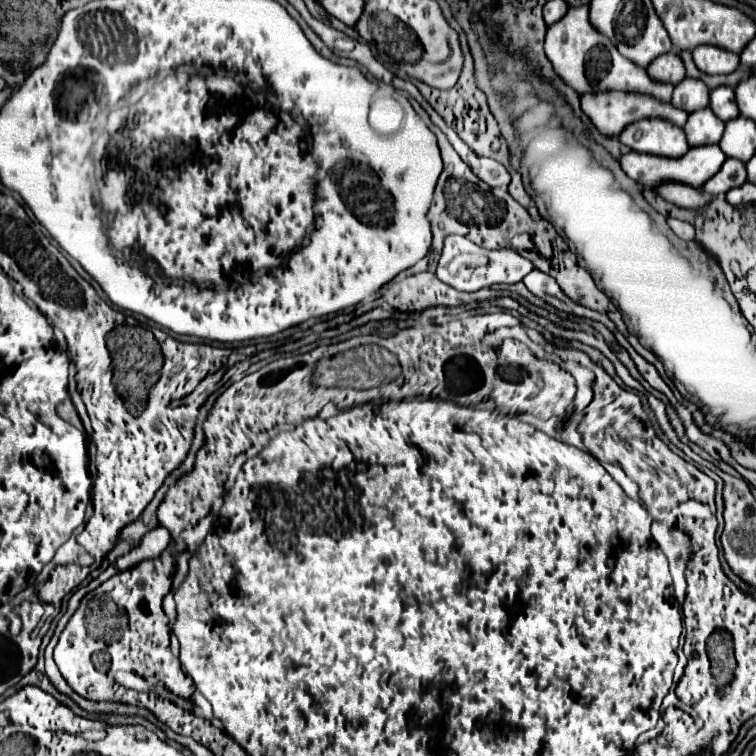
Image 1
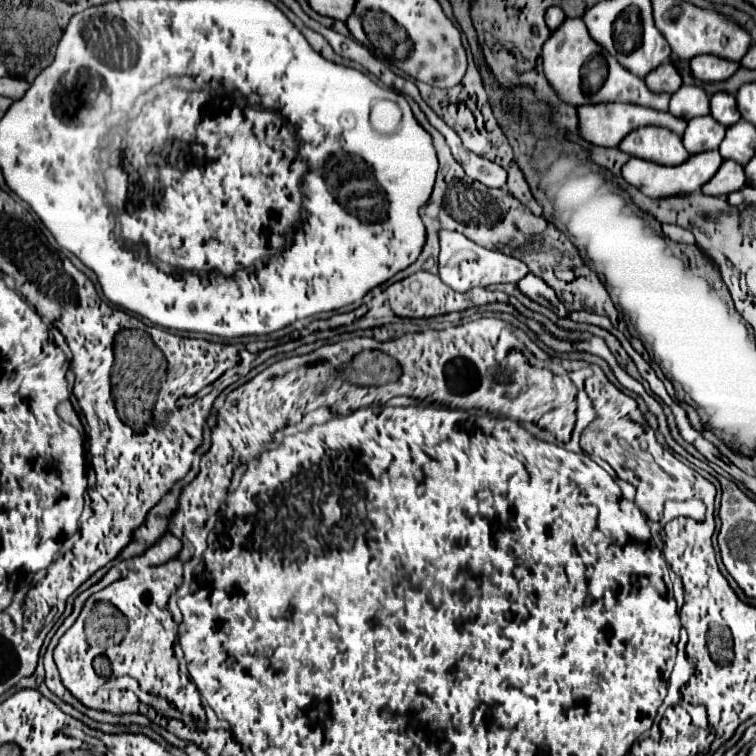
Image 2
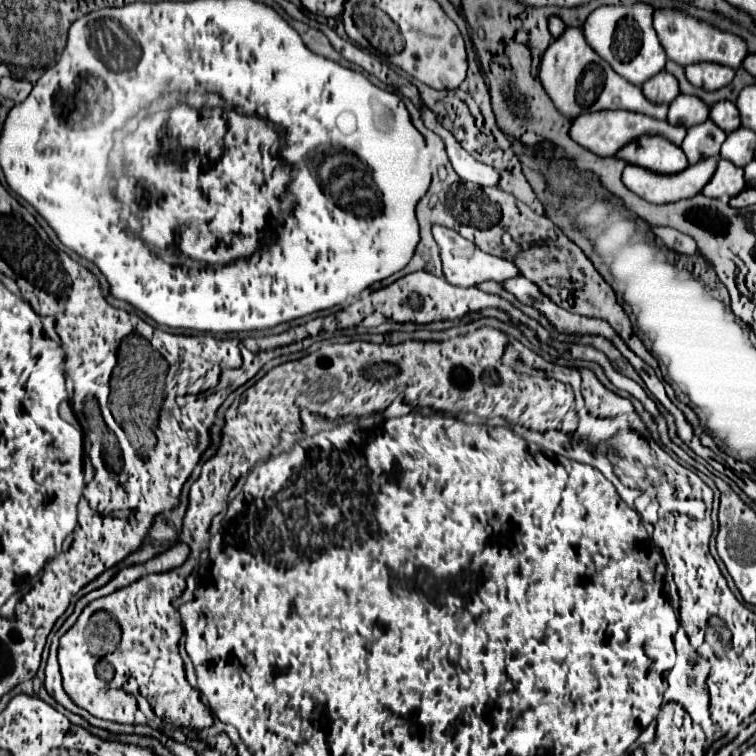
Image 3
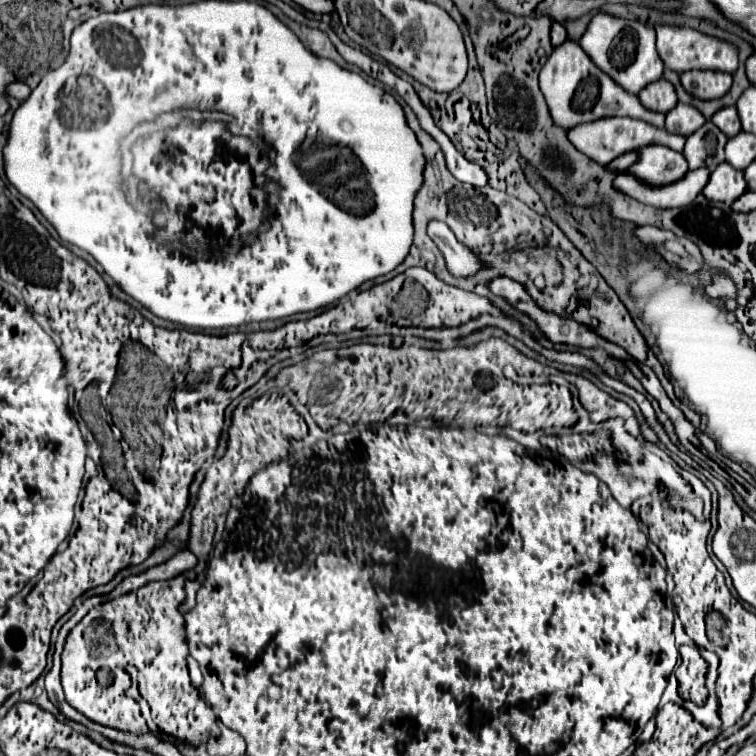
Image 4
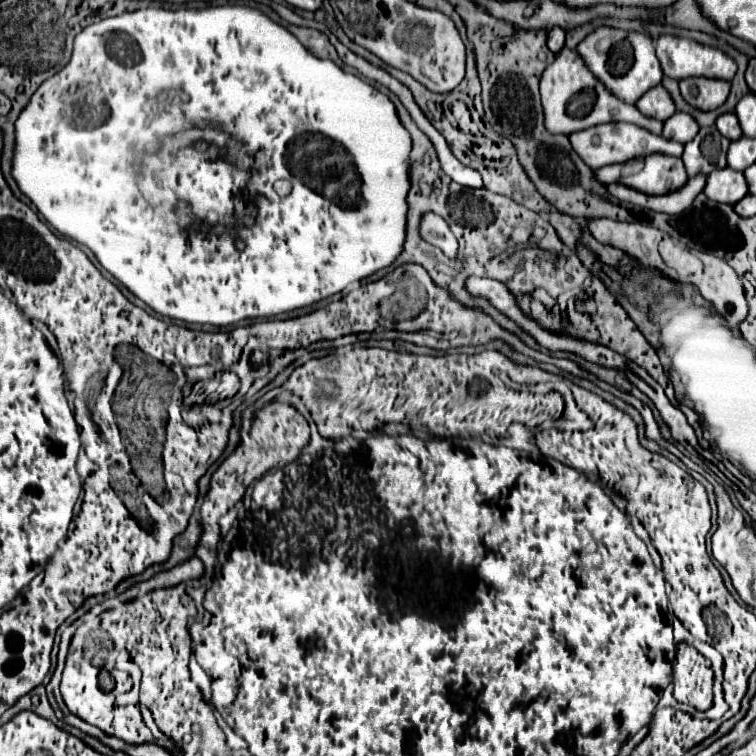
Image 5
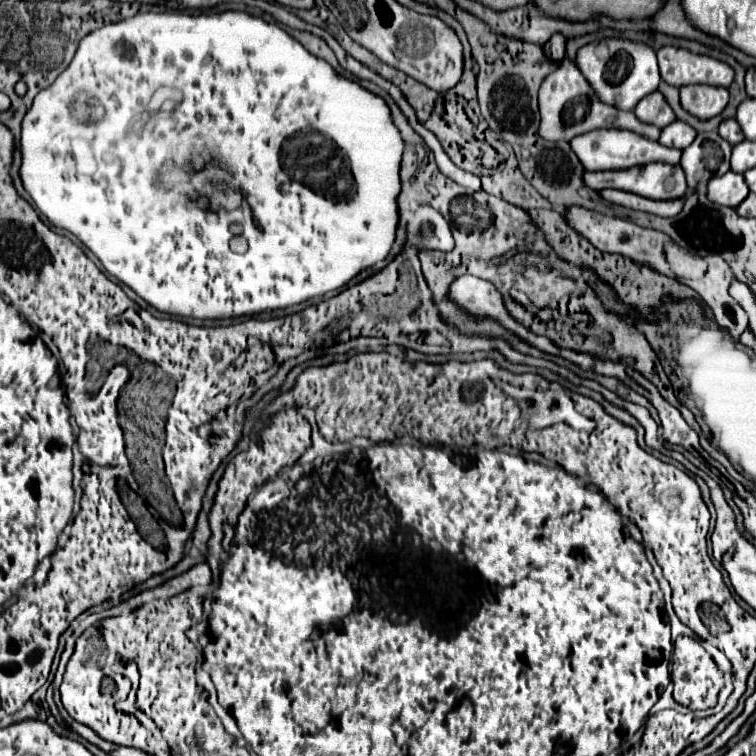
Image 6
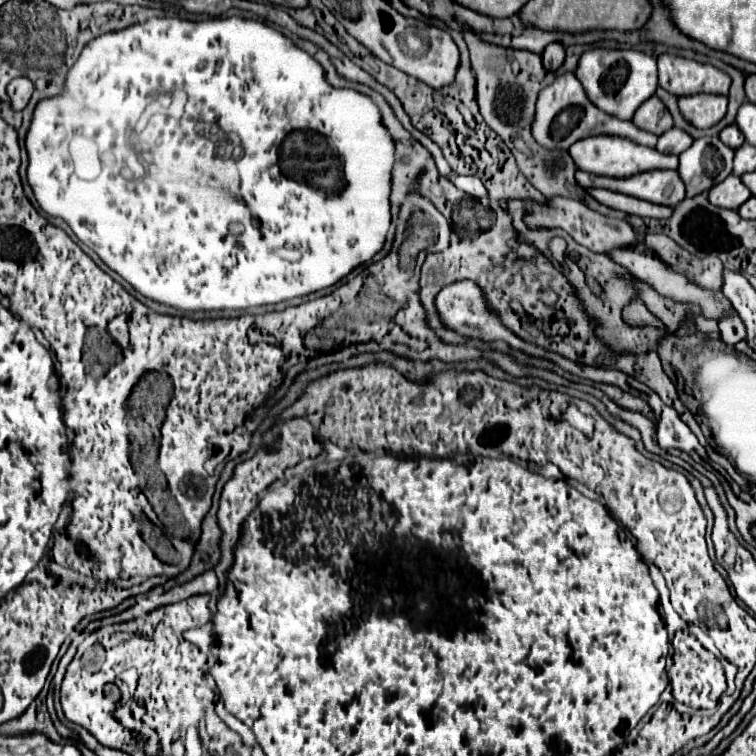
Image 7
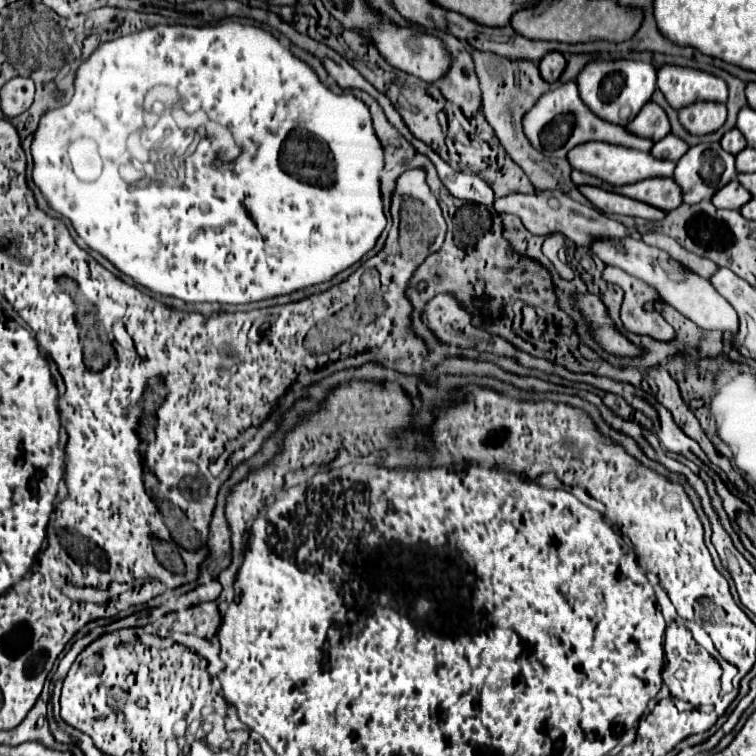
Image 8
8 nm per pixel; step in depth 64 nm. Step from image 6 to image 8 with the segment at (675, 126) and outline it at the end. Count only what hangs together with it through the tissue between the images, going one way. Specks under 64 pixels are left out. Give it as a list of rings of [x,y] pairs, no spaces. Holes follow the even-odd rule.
[[[668,134],[664,140],[656,142],[650,150],[650,154],[654,158],[660,158],[660,160],[672,160],[672,162],[678,162],[688,150],[688,144],[680,138],[676,138],[674,134]]]

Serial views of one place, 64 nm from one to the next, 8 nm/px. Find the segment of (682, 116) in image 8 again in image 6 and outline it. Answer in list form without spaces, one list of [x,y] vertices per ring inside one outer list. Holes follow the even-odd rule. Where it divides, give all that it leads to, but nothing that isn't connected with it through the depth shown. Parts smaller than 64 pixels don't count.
[[[698,84],[680,88],[680,104],[688,114],[700,120],[710,120],[726,108],[728,90],[726,88],[708,88],[708,86],[698,86]]]

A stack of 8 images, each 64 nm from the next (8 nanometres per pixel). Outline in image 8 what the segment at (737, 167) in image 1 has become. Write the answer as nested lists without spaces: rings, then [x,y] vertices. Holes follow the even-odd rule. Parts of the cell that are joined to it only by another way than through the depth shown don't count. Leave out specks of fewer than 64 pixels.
[[[732,180],[730,184],[726,184],[714,198],[712,204],[716,208],[728,208],[728,210],[740,210],[746,202],[752,200],[752,194],[740,186],[740,182]]]

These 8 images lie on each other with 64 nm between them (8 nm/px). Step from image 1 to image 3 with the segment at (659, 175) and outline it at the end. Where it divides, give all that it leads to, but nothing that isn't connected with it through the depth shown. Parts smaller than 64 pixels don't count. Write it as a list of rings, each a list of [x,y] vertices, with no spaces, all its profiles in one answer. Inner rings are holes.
[[[718,158],[702,160],[696,166],[688,166],[676,176],[656,176],[654,172],[644,172],[642,168],[626,166],[622,172],[622,182],[628,190],[638,194],[642,200],[652,204],[670,204],[686,200],[702,192],[716,170]]]

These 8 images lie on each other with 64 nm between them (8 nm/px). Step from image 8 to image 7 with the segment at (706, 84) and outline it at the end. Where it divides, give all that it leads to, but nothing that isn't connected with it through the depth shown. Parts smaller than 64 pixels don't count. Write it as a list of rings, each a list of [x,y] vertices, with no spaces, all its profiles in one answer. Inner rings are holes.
[[[662,54],[658,58],[658,84],[674,96],[722,94],[728,96],[730,78],[722,70],[702,66],[694,60]]]

